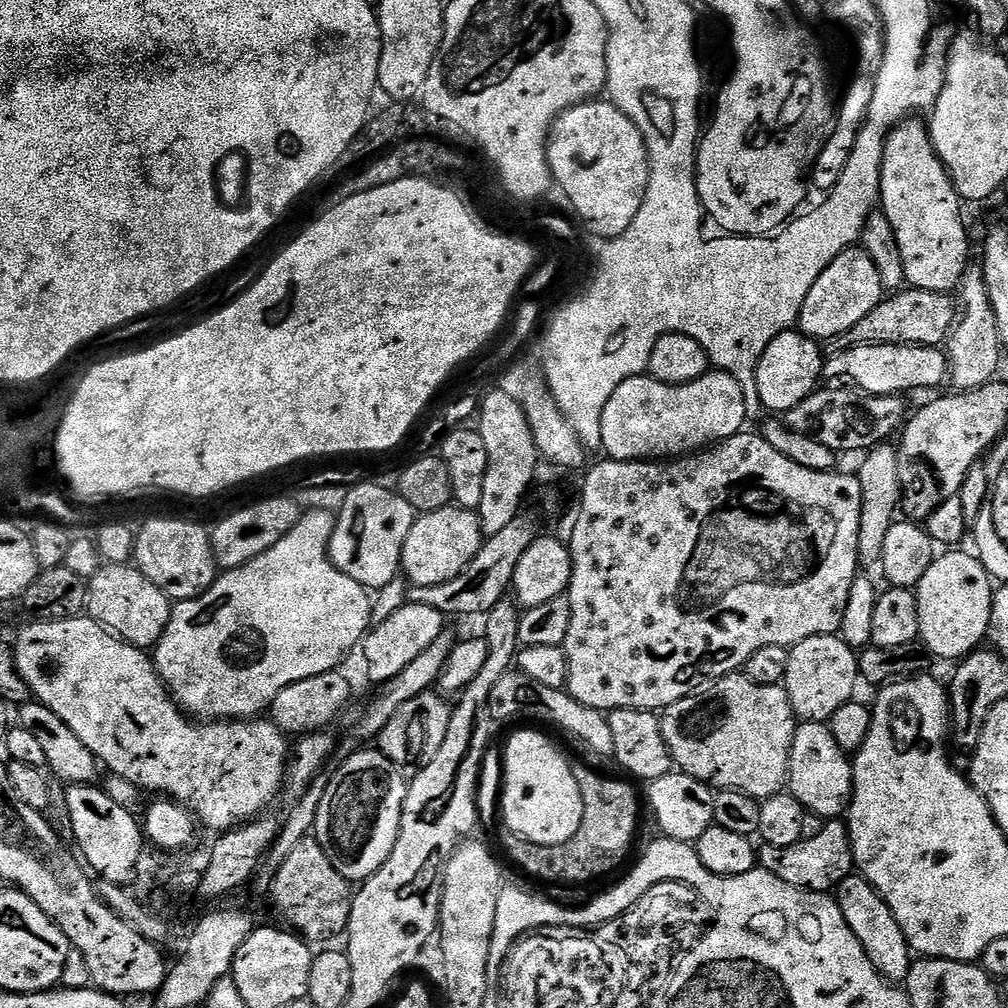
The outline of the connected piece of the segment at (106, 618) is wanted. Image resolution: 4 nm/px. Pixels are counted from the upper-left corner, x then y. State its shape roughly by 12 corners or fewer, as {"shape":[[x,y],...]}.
{"shape":[[105,563],[86,612],[135,648],[155,649],[174,604],[131,563]]}

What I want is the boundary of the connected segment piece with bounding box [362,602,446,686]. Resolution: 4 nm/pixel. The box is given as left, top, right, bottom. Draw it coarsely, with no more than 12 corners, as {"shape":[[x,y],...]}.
{"shape":[[405,603],[362,641],[377,686],[402,674],[445,628]]}

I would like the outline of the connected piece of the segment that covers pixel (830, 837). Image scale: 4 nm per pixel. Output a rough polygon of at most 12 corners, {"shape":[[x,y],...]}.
{"shape":[[847,823],[775,848],[758,864],[807,892],[831,893],[854,872]]}

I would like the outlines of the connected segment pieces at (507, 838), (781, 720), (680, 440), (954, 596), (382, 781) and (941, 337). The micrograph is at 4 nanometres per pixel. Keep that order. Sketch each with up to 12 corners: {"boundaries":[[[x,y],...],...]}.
{"boundaries":[[[572,764],[582,826],[558,846],[501,831],[505,854],[552,884],[627,858],[640,820],[629,781]],[[743,674],[663,709],[679,771],[763,802],[798,717]],[[730,374],[624,380],[602,410],[609,460],[660,462],[725,439]],[[971,551],[915,586],[919,639],[959,662],[992,627],[994,581]],[[383,752],[330,776],[314,835],[350,882],[390,858],[406,791]],[[906,288],[838,338],[939,347],[955,323],[943,292]]]}

